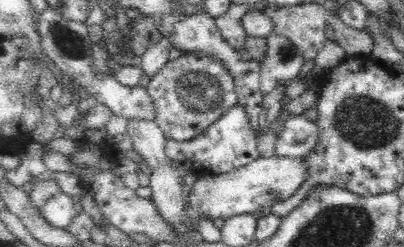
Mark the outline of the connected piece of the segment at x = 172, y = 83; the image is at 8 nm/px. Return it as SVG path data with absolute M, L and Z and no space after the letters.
M202 53L171 55L171 60L166 64L166 67L154 79L150 79L146 88L156 105L155 123L163 130L167 140L182 141L194 138L200 132L204 132L205 128L219 116L222 116L227 108L237 103L234 78L229 74L229 70L224 68L220 61L202 56Z

